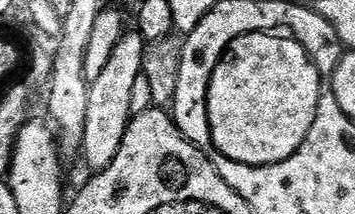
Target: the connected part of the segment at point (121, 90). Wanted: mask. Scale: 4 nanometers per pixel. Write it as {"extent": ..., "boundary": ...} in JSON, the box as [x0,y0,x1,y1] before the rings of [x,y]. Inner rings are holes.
{"extent":[80,31,147,170],"boundary":[[[137,31],[123,33],[120,43],[110,52],[108,63],[104,63],[104,71],[100,71],[100,75],[90,81],[88,119],[84,123],[84,139],[80,149],[86,152],[86,161],[91,165],[91,170],[107,169],[112,159],[116,159],[116,151],[120,151],[124,143],[132,116],[132,86],[142,76],[147,44]]]}

